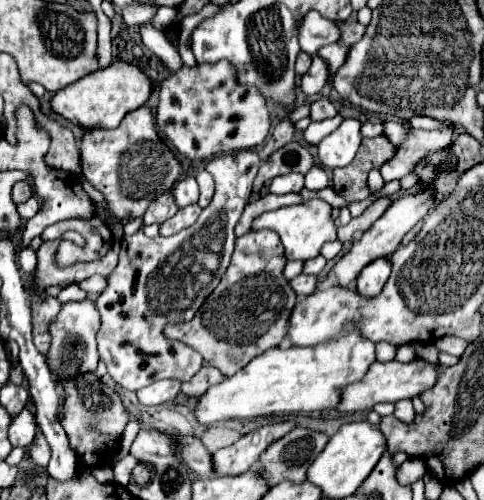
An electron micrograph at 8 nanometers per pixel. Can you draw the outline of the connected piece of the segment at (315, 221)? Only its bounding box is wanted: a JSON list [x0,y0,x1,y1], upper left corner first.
[250,198,336,260]

